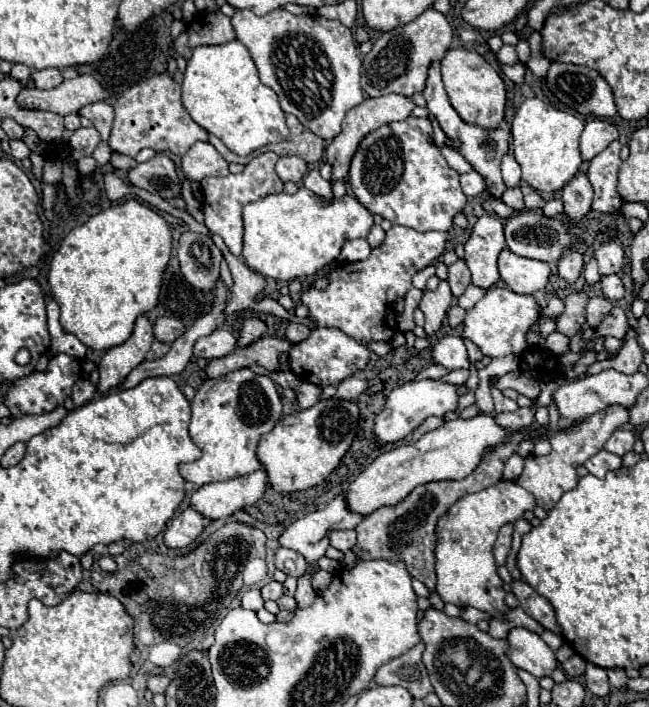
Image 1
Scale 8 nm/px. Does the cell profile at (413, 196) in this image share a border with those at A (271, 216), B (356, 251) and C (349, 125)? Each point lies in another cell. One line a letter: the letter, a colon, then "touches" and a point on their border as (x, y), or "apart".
A: touches (363, 204)
B: apart
C: touches (365, 137)

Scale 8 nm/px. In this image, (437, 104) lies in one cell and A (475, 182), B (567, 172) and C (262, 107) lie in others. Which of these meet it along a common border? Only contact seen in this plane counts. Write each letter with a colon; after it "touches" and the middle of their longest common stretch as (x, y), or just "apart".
A: touches (481, 176)
B: touches (510, 138)
C: apart

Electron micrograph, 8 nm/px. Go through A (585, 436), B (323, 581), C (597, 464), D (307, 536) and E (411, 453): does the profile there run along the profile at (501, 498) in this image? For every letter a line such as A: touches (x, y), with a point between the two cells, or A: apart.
A: touches (527, 490)
B: apart
C: apart
D: apart
E: apart

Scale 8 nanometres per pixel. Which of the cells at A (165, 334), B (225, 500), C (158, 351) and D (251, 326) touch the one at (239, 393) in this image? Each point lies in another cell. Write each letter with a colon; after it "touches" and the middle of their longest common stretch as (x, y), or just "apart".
A: apart
B: touches (231, 479)
C: apart
D: apart

